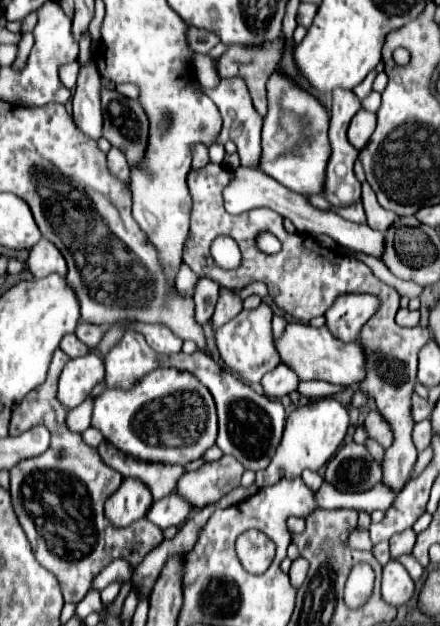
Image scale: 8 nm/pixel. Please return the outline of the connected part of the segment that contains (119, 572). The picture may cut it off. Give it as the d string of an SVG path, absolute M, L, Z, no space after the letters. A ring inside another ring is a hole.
M117 559L117 561L113 561L111 565L107 565L107 567L95 577L93 587L101 591L101 589L107 587L111 581L121 581L121 583L123 583L125 579L131 577L131 573L133 573L133 567L129 565L129 561Z

